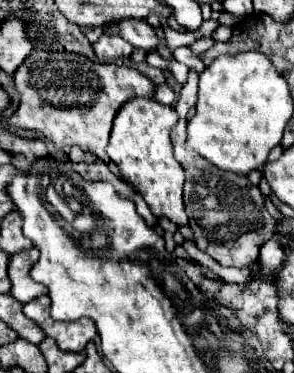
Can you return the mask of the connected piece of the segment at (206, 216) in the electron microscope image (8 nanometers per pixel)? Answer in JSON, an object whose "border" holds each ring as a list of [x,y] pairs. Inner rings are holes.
{"border":[[[190,70],[186,86],[180,90],[178,102],[174,110],[178,112],[178,124],[172,128],[172,144],[174,144],[174,158],[186,166],[186,184],[184,184],[184,204],[190,218],[190,228],[196,238],[196,246],[210,254],[220,266],[236,266],[248,268],[254,276],[258,272],[260,262],[260,248],[264,242],[272,238],[278,228],[278,222],[268,214],[264,208],[264,196],[258,186],[250,184],[246,176],[238,176],[234,172],[224,172],[220,168],[206,168],[204,162],[196,152],[184,146],[186,142],[186,116],[188,110],[196,104],[196,90],[198,90],[198,74]]]}

